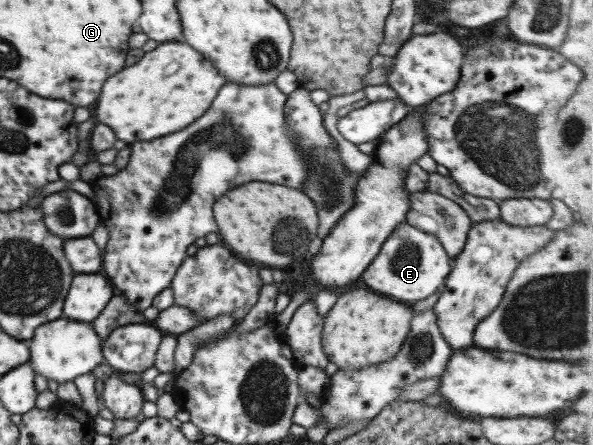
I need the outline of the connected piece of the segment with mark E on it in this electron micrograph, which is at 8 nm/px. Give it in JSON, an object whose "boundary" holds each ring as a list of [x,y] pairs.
{"boundary":[[[405,221],[399,223],[383,242],[376,257],[360,274],[365,286],[371,290],[407,302],[417,302],[435,293],[443,286],[451,263],[440,242],[432,235],[421,232]]]}

